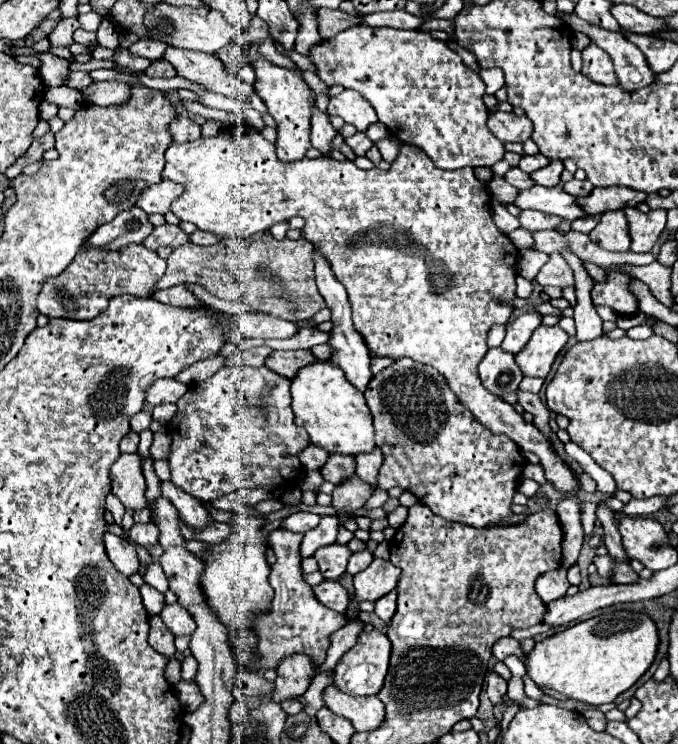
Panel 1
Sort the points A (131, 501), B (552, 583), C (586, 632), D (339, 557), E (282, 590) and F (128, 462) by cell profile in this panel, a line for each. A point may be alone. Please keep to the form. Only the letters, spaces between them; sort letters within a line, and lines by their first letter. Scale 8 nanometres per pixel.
A F
B
C
D
E

